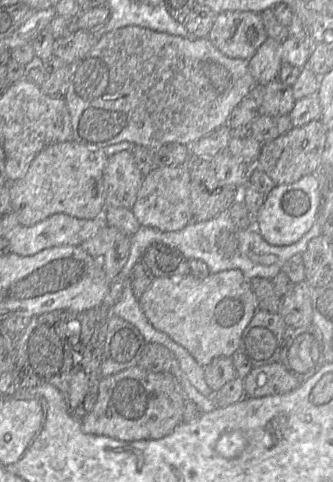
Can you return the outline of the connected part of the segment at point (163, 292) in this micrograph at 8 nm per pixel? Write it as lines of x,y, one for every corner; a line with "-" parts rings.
239,270
211,273
205,278
195,278
191,274
182,277
153,278
138,303
151,325
184,347
202,367
216,357
231,357
239,351
243,331
258,310
251,281

